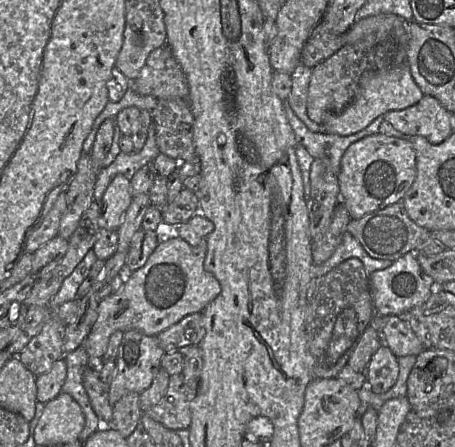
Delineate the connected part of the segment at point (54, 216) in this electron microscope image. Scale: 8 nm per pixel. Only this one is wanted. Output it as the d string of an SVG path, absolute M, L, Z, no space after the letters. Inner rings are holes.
M61 192L37 227L31 232L26 243L26 252L35 253L41 246L59 234L61 218L66 210L67 195Z

